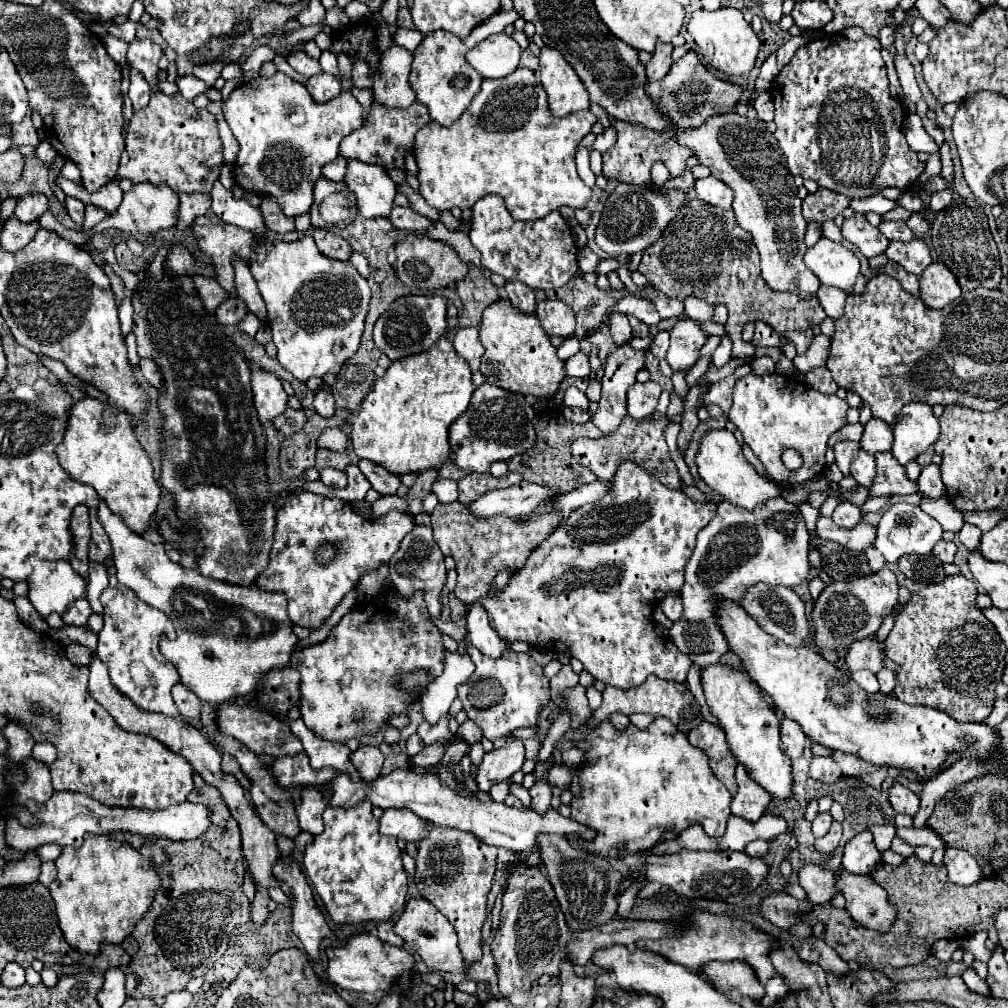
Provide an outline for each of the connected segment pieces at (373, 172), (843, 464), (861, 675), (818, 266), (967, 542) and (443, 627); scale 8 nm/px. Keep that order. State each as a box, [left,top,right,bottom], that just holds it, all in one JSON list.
[[343,160,397,218],[833,440,859,476],[851,670,879,694],[805,238,859,290],[959,524,981,550],[431,617,467,642]]

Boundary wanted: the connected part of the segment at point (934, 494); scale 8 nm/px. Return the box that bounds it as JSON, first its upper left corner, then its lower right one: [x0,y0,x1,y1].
[917,464,945,498]

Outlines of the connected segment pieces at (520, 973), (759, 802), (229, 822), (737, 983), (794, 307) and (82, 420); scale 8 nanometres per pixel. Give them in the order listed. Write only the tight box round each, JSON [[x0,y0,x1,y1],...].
[[491,864,675,1006],[731,764,773,822],[125,772,249,1000],[703,962,763,1002],[639,198,827,360],[57,398,161,534]]

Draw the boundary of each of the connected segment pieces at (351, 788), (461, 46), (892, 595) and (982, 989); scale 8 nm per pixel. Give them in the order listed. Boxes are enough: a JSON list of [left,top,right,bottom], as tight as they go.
[[323,770,595,852],[409,10,517,128],[813,566,897,650],[961,968,991,996]]

